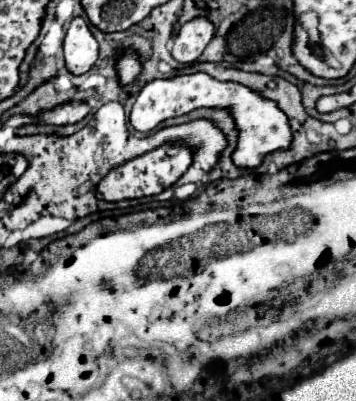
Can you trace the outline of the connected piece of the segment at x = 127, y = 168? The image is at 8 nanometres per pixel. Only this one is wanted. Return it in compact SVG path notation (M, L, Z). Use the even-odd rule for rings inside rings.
M166 144L162 148L156 148L144 156L138 156L118 168L113 168L102 179L96 187L96 194L100 193L100 198L108 202L118 202L128 200L128 198L142 198L142 196L152 196L160 194L168 186L172 186L192 164L192 148L186 144Z

